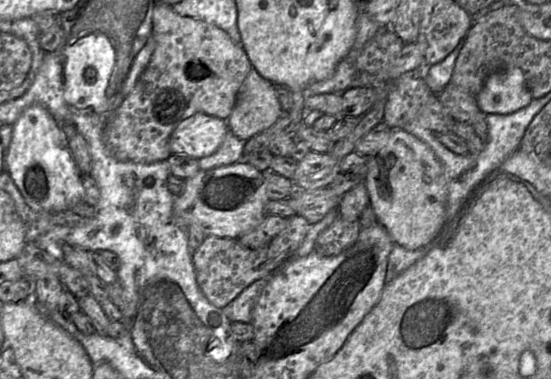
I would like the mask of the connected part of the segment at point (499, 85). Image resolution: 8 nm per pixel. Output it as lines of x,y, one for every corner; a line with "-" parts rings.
506,67
486,78
475,99
485,114
509,114
525,107
533,98
523,71
519,67

